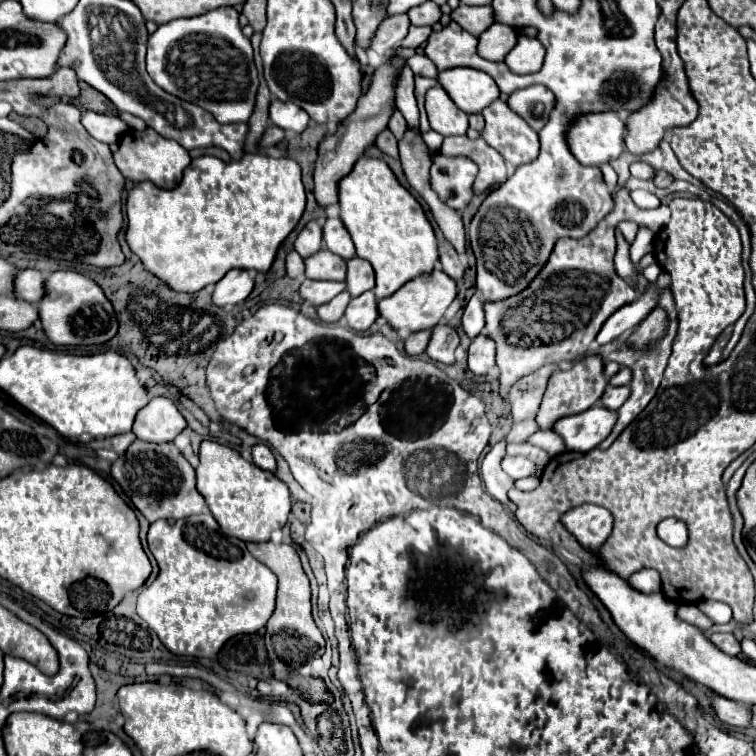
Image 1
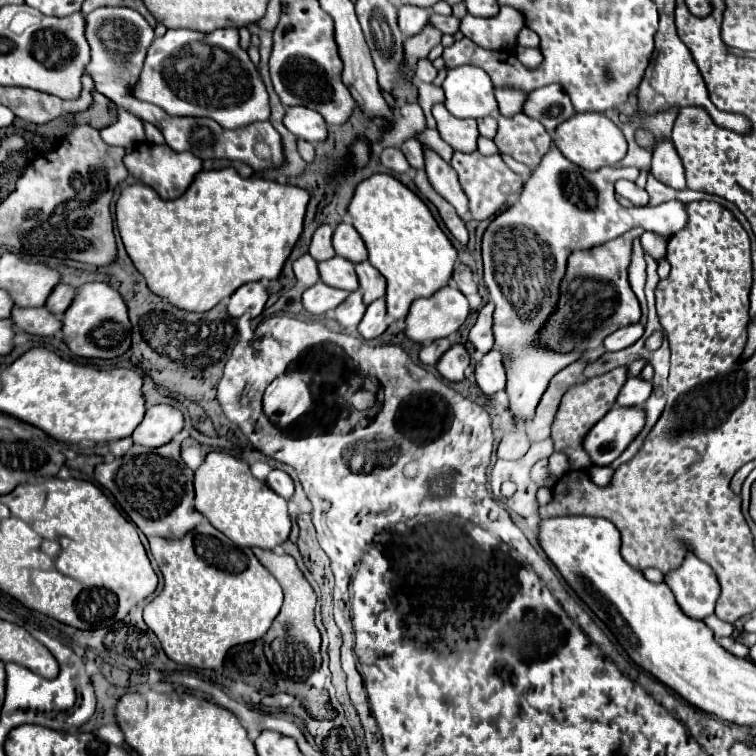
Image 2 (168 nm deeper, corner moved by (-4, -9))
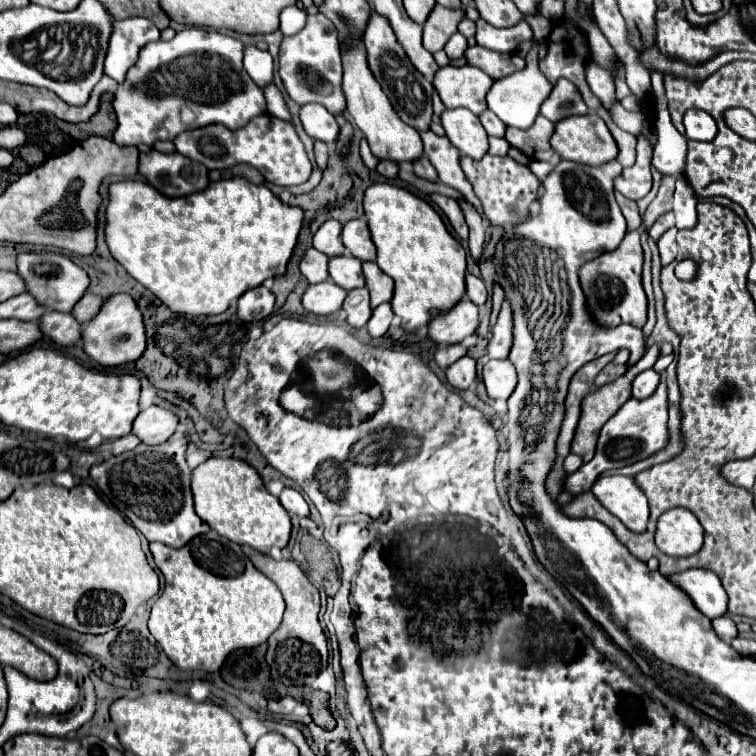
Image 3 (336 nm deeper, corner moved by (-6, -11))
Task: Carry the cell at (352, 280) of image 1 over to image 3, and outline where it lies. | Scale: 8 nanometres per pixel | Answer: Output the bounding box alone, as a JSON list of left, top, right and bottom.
[362,263,394,307]

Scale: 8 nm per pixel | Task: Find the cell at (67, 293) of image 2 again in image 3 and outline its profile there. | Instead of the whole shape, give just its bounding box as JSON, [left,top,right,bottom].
[72,293,102,323]

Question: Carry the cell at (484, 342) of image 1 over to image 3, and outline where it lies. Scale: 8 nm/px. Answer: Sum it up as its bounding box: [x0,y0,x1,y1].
[482,359,516,399]

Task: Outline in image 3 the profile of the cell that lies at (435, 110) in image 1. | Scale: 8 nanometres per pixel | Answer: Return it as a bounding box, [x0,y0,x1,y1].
[442,109,488,159]

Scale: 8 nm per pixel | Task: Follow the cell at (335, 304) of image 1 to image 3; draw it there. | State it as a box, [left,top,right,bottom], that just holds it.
[342,287,372,329]

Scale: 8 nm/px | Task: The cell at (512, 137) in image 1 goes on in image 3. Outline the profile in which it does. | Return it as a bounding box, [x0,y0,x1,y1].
[506,117,554,161]

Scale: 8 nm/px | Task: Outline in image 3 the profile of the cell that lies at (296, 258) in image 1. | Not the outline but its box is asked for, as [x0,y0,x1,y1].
[300,249,328,285]

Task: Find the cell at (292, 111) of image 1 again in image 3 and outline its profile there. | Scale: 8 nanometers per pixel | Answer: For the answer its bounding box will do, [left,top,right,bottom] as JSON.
[300,103,338,143]

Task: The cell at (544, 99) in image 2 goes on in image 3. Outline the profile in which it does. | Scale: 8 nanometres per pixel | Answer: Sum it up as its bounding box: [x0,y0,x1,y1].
[540,79,588,123]

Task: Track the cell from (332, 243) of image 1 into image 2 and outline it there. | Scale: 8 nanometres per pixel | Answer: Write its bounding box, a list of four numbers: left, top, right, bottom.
[334,223,368,263]

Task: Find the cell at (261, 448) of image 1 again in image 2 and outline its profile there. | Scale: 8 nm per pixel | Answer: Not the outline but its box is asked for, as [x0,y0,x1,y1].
[266,469,294,501]

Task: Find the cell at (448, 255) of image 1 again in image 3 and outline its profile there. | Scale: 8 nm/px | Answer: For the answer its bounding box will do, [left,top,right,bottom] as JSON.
[466,273,488,305]

